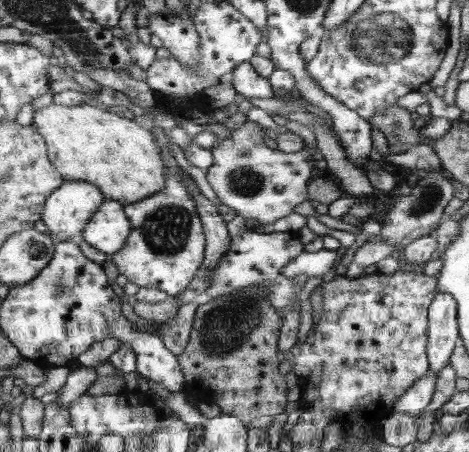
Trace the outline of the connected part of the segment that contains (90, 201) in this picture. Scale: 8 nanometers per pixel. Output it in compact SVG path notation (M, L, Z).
M65 180L64 186L49 195L48 200L44 203L43 220L49 229L49 235L56 242L83 239L85 226L91 221L92 215L103 206L106 198L95 184Z

